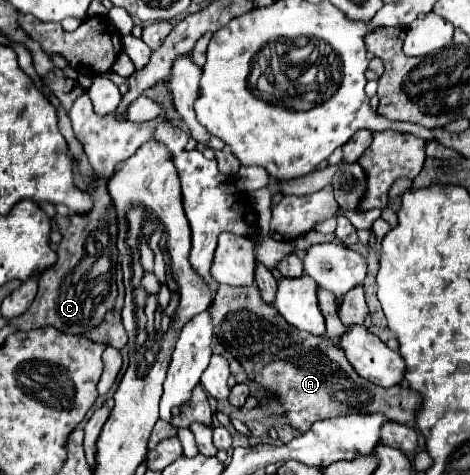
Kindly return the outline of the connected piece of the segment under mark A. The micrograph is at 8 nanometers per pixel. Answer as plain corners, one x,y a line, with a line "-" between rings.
219,285
213,305
211,305
211,317
213,317
213,327
219,343
243,365
245,373
249,379
265,385
269,391
281,399
281,405
287,411
287,419
293,429
305,433
315,421
339,417
339,415
351,415
351,413
383,413
395,423
405,423
409,427
415,427
415,417
417,411
421,409
421,395
417,391
411,391
407,387
377,387
363,377
357,375
353,365
347,361
341,349
333,347
333,341
327,337
317,337
305,331
299,331
297,327
289,325
273,305
267,305
259,289
253,287
229,287
229,285

